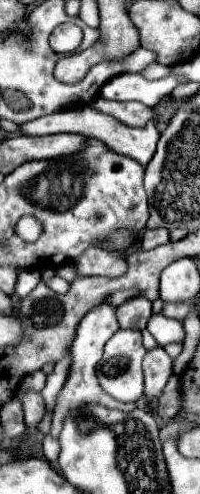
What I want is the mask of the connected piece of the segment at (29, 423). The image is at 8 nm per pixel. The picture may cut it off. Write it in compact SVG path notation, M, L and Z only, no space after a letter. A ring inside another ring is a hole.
M19 392L17 394L23 404L24 421L27 427L37 427L45 415L43 398L39 392Z

